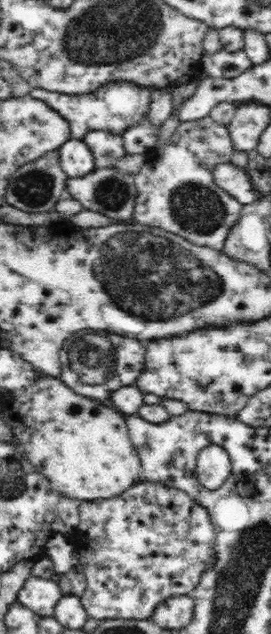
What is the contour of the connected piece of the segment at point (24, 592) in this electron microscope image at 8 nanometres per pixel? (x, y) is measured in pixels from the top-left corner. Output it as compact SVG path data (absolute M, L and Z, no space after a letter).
M30 576L17 593L16 602L38 617L51 617L55 603L63 596L57 582Z

